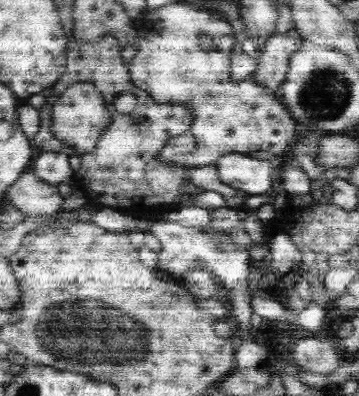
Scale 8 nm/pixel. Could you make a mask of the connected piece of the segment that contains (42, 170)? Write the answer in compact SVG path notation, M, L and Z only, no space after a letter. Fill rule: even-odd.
M46 151L32 161L30 168L39 179L57 186L63 183L71 184L75 172L70 166L69 156L65 153Z

